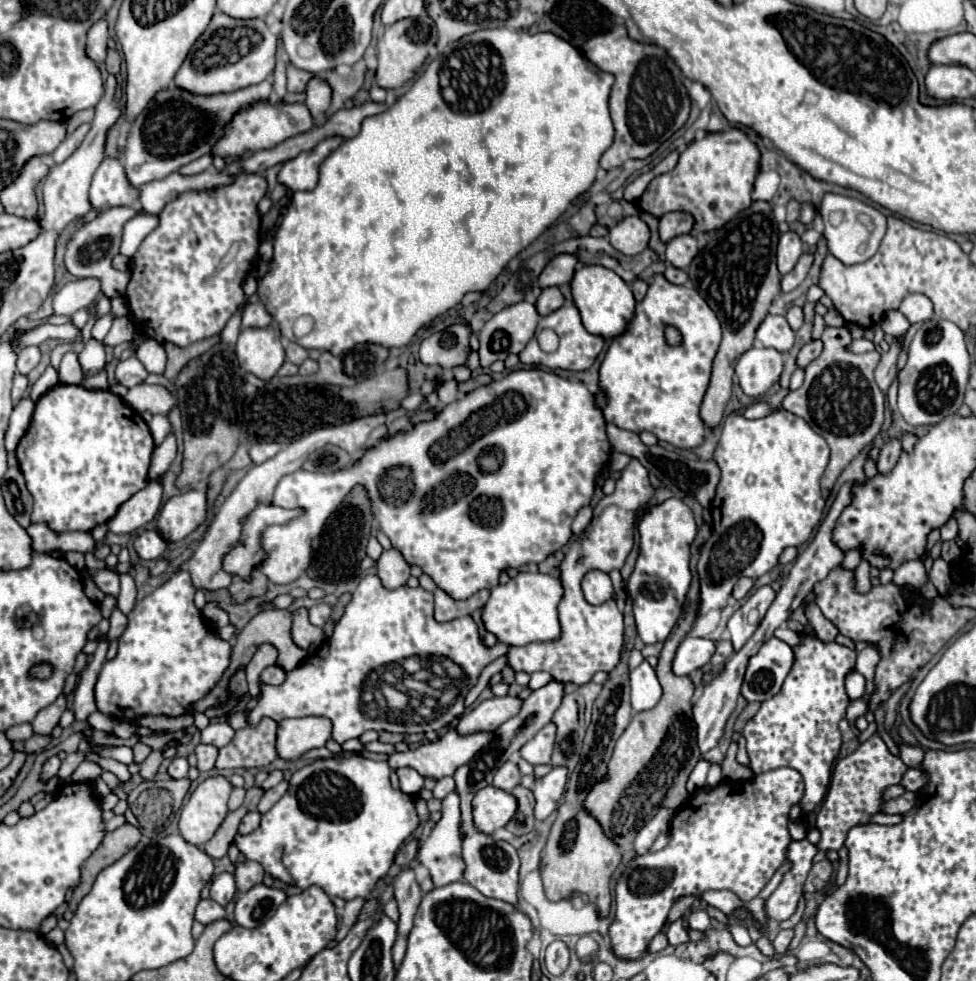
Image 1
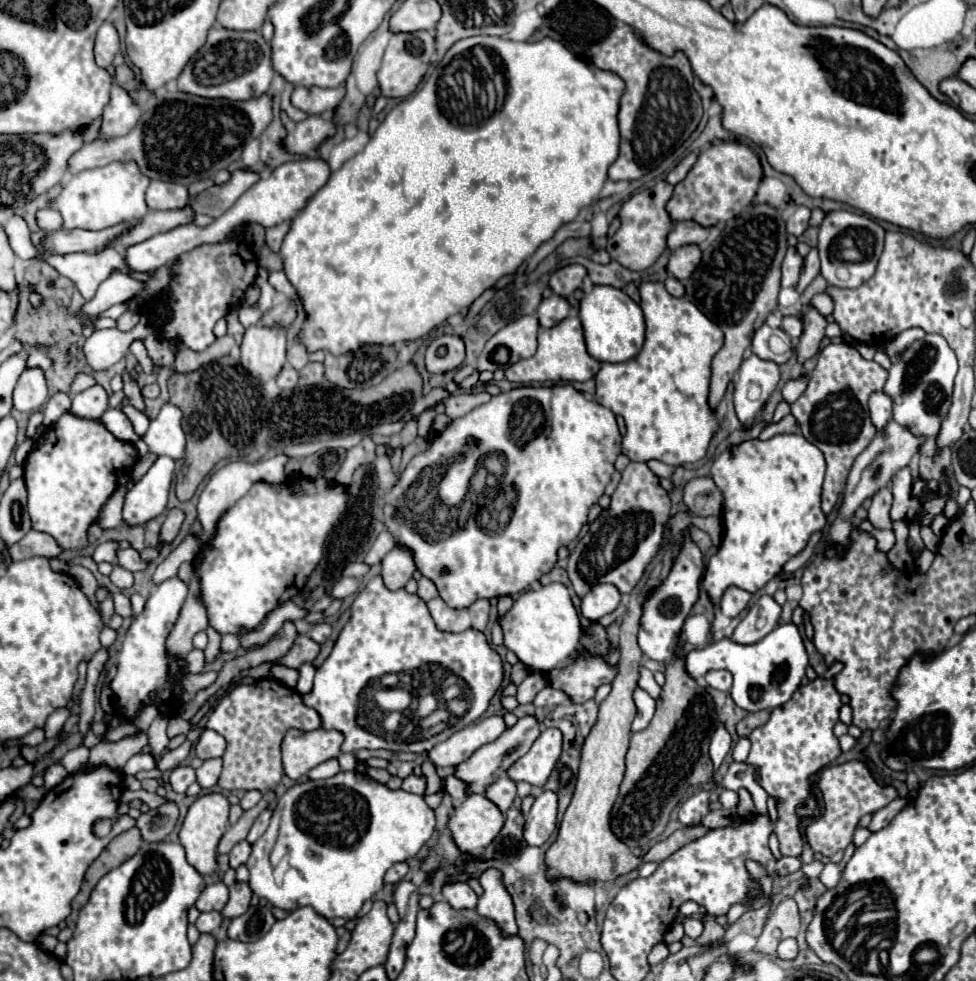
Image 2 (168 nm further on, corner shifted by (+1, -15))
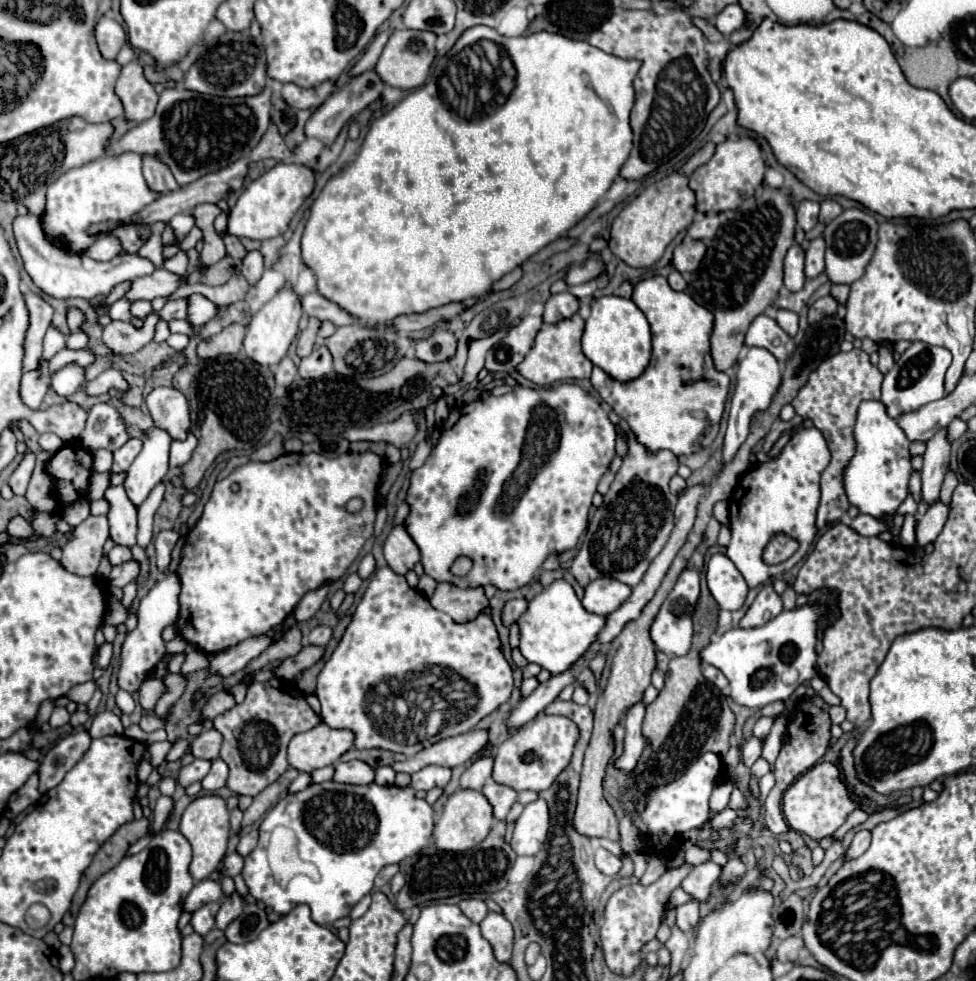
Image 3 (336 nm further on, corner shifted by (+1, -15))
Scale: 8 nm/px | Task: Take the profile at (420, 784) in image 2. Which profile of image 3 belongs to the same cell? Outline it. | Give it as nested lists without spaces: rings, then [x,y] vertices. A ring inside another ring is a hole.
[[[436,765],[424,767],[412,775],[410,787],[422,789],[422,791],[430,791],[432,787],[446,787],[450,781],[450,773],[452,771],[448,767],[436,767]]]

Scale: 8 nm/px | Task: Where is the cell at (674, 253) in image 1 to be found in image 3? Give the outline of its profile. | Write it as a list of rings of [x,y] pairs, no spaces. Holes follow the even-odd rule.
[[[684,239],[680,245],[676,245],[674,249],[674,259],[672,265],[680,271],[680,273],[692,273],[702,257],[706,253],[706,245],[702,241],[694,241],[694,239]]]

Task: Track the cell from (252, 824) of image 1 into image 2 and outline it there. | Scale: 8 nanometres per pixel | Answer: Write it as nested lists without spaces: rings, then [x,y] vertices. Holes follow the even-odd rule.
[[[240,841],[240,843],[236,843],[234,845],[234,849],[230,851],[230,867],[234,867],[234,869],[238,869],[242,863],[246,863],[248,861],[248,857],[250,857],[250,851],[252,851],[252,845],[248,843],[248,841]]]

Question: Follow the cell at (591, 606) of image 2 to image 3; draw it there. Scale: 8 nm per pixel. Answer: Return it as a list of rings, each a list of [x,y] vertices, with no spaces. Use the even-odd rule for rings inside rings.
[[[594,579],[584,587],[582,605],[590,613],[610,615],[628,599],[630,593],[632,589],[618,579]]]

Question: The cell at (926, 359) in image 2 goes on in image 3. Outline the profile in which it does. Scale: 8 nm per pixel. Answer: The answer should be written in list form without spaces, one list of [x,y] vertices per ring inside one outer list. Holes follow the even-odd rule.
[[[912,343],[894,363],[894,367],[884,375],[882,383],[882,403],[892,419],[898,419],[900,415],[908,411],[916,411],[922,405],[942,399],[944,397],[944,373],[952,363],[952,355],[944,347],[932,347],[928,343]]]

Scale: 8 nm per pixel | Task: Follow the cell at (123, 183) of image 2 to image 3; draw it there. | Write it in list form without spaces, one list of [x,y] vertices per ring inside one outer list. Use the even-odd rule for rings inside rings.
[[[136,153],[104,155],[84,167],[76,167],[58,177],[46,193],[46,209],[42,215],[42,231],[52,237],[52,245],[64,249],[70,255],[82,255],[94,241],[102,237],[116,237],[122,249],[136,253],[150,235],[152,225],[132,223],[132,215],[140,213],[148,203],[158,199],[142,175],[142,157]],[[114,221],[116,227],[108,233],[88,235],[88,227],[94,223]]]

